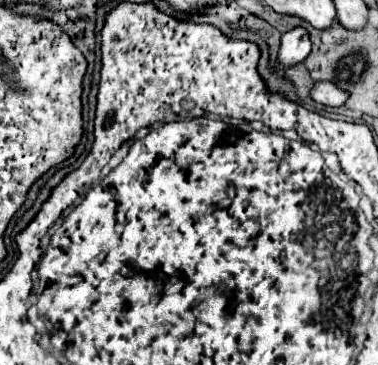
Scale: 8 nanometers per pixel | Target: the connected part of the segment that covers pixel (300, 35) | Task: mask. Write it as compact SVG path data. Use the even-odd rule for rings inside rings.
M302 27L284 33L276 59L278 65L274 65L272 71L286 71L288 67L302 63L308 57L308 53L310 53L310 39Z

